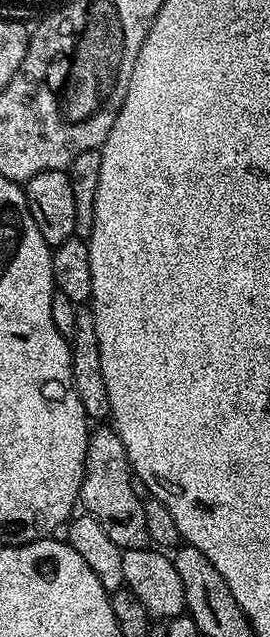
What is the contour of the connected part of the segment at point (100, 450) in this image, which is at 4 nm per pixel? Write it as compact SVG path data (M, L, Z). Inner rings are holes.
M114 426L96 427L99 428L96 431L94 428L87 440L87 456L79 490L79 503L82 510L92 515L101 525L101 529L109 533L109 541L113 541L118 547L128 551L141 549L148 546L150 535L145 523L144 500L139 499L140 492L137 490L131 463L125 453L125 445ZM135 487L137 492L135 492Z

